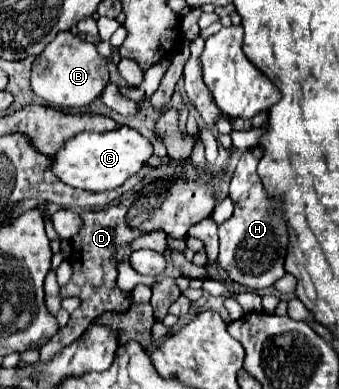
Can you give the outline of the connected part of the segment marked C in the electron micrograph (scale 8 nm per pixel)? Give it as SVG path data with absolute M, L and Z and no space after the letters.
M122 126L112 132L104 134L92 134L82 132L72 136L72 140L66 140L52 156L52 174L62 180L64 184L72 188L82 188L90 192L106 192L112 188L122 186L130 176L134 176L144 162L152 156L152 144L148 138L144 138L138 130Z

